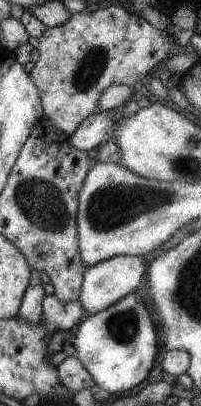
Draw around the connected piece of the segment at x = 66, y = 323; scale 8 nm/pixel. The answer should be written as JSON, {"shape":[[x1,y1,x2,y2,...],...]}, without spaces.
{"shape":[[53,294,44,295,40,306,42,318,40,324,48,334,58,330,72,331,84,314,78,300,64,303]]}

